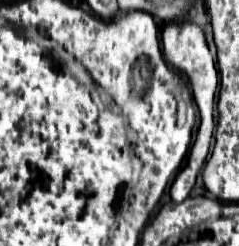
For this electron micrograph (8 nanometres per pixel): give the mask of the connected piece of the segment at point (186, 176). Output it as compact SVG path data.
M190 21L168 23L164 27L162 51L164 51L166 63L170 63L170 67L174 67L176 71L182 71L188 77L188 83L190 83L190 89L192 89L192 95L194 95L194 103L200 111L200 125L198 125L198 131L196 131L196 139L190 147L186 165L180 169L180 173L176 175L176 179L170 187L170 197L176 203L182 203L190 195L190 189L194 187L194 181L196 181L200 169L204 167L208 151L210 151L210 143L212 143L212 135L214 135L214 127L216 127L214 125L214 93L216 93L216 87L218 87L218 71L216 71L215 58L208 51L204 31L198 25L190 23Z

